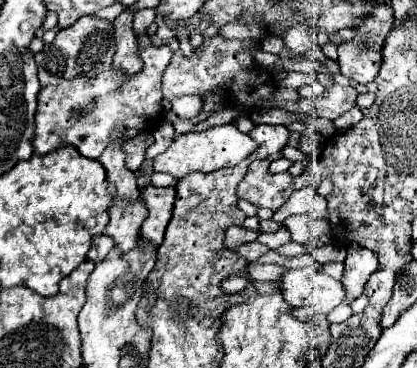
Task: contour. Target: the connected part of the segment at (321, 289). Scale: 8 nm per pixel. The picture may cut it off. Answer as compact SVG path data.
M288 269L282 277L284 299L292 307L312 307L316 313L330 313L344 299L342 283L322 275L318 269Z

